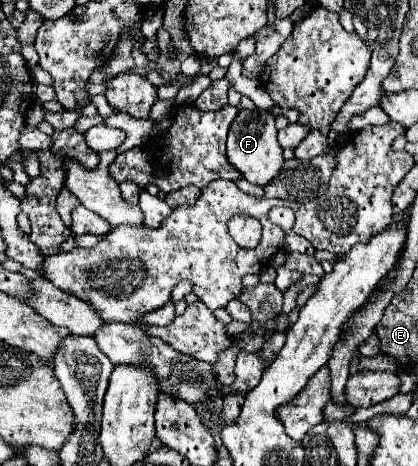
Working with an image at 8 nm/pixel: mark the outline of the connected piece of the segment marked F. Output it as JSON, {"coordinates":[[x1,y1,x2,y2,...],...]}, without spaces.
{"coordinates":[[242,110,236,120,230,126,228,132,228,150,226,150,228,162,250,182,256,186,268,186,274,176,282,168,282,148,276,142,276,126,274,116,268,110]]}

